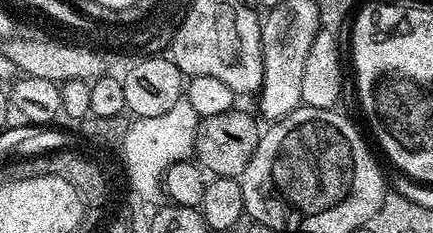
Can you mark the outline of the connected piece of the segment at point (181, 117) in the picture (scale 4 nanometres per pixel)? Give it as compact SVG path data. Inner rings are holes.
M183 98L176 102L176 106L172 106L172 110L156 114L156 118L139 116L133 121L124 137L127 163L130 164L130 172L138 192L149 196L152 202L163 199L162 178L166 175L168 166L193 157L199 119L196 110L192 110L192 102Z

